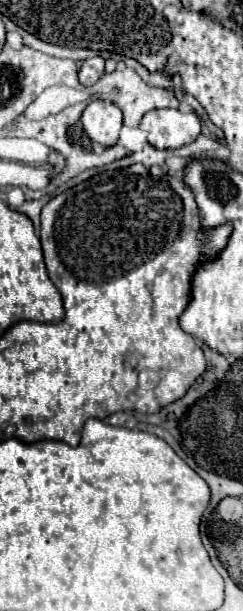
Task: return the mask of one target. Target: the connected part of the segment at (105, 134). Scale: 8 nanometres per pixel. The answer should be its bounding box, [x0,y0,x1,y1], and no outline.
[82,100,122,146]

